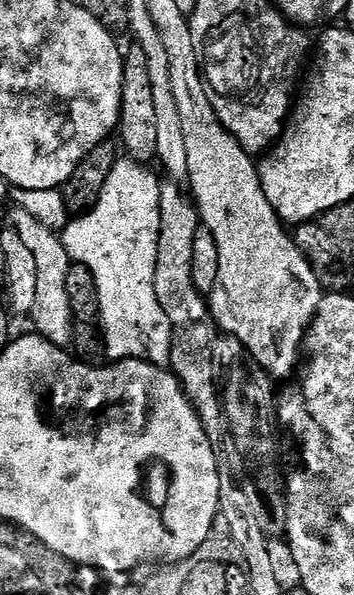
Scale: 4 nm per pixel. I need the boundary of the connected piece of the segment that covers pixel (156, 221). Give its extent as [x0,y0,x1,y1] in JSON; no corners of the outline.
[60,157,172,367]

